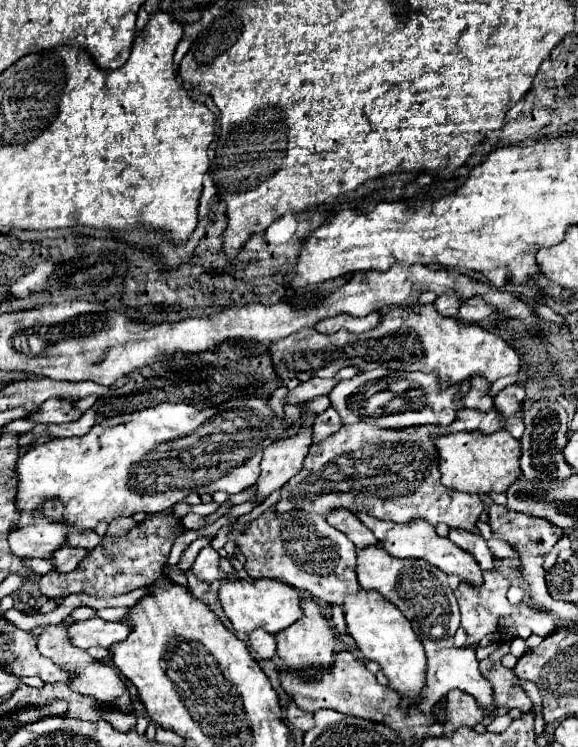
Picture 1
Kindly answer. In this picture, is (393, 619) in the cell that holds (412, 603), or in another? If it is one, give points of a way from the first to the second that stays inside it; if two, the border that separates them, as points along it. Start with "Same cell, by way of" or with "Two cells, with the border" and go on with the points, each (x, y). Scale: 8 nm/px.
Two cells, with the border (361, 588), (381, 593), (390, 603), (393, 603), (402, 611), (413, 625), (413, 628), (418, 632)

